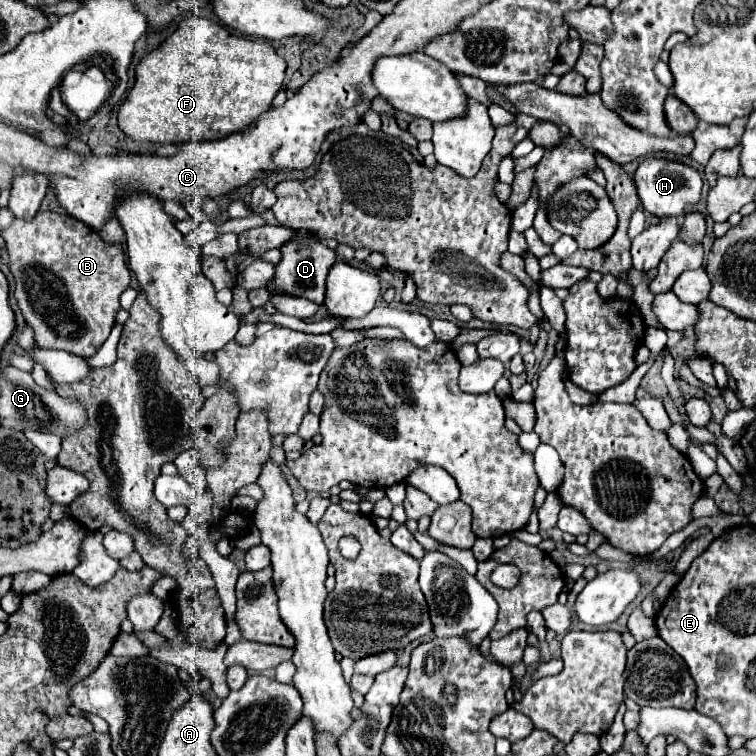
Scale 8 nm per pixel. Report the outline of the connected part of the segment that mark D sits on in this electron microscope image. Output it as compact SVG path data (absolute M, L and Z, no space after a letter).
M300 232L298 242L284 244L280 250L282 250L282 262L276 266L276 274L270 280L268 290L282 288L292 296L306 296L308 300L322 304L326 294L326 276L336 262L336 252L330 250L326 244L320 244L318 240L308 240L306 232Z

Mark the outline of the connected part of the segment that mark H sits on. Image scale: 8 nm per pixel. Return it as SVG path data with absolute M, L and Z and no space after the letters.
M646 158L640 162L636 174L634 174L636 186L638 186L638 196L646 212L658 216L658 218L670 218L670 216L682 216L686 210L700 200L700 190L702 190L702 178L700 174L684 164L662 160L662 158Z

